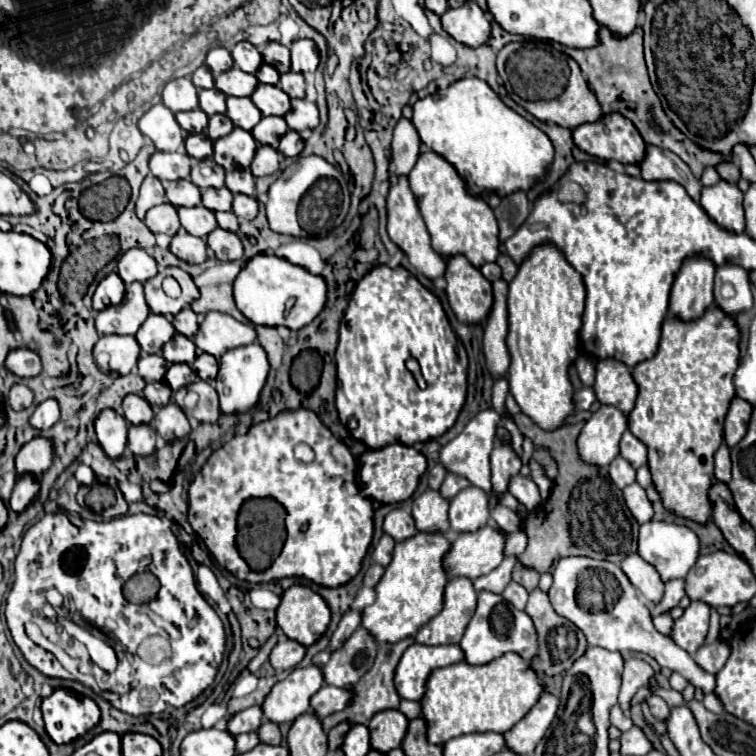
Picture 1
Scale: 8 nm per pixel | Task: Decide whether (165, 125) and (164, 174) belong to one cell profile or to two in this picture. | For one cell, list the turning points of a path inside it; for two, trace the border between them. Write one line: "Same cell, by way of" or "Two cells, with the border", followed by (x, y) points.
Two cells, with the border (157, 150), (166, 153), (174, 153), (174, 151), (180, 151), (180, 149), (182, 149), (182, 145), (184, 145), (185, 143)

